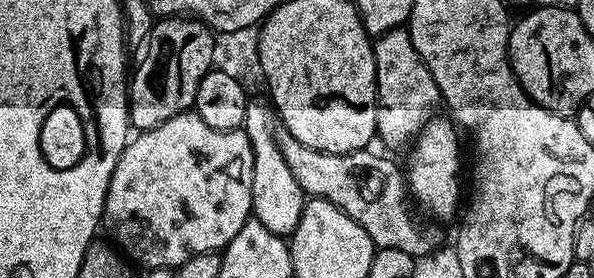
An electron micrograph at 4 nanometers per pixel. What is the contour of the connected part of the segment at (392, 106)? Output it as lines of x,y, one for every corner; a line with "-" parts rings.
398,28
376,35
373,42
377,73
377,132
376,137
389,150
404,151
418,132
434,117
433,110
442,101
439,88
427,65
412,44
408,29

